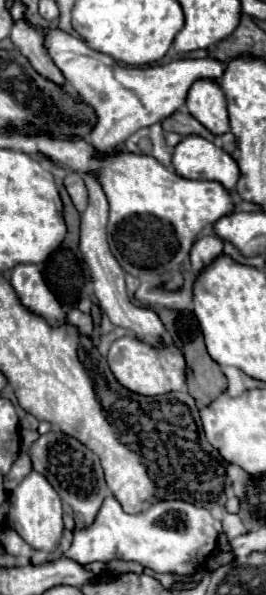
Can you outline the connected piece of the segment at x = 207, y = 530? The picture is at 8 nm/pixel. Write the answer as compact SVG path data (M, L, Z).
M107 497L99 509L95 525L77 531L65 555L77 563L123 559L137 561L155 573L193 575L205 567L207 557L217 545L219 533L221 521L217 521L207 509L185 501L159 501L143 513L127 515L115 497Z

